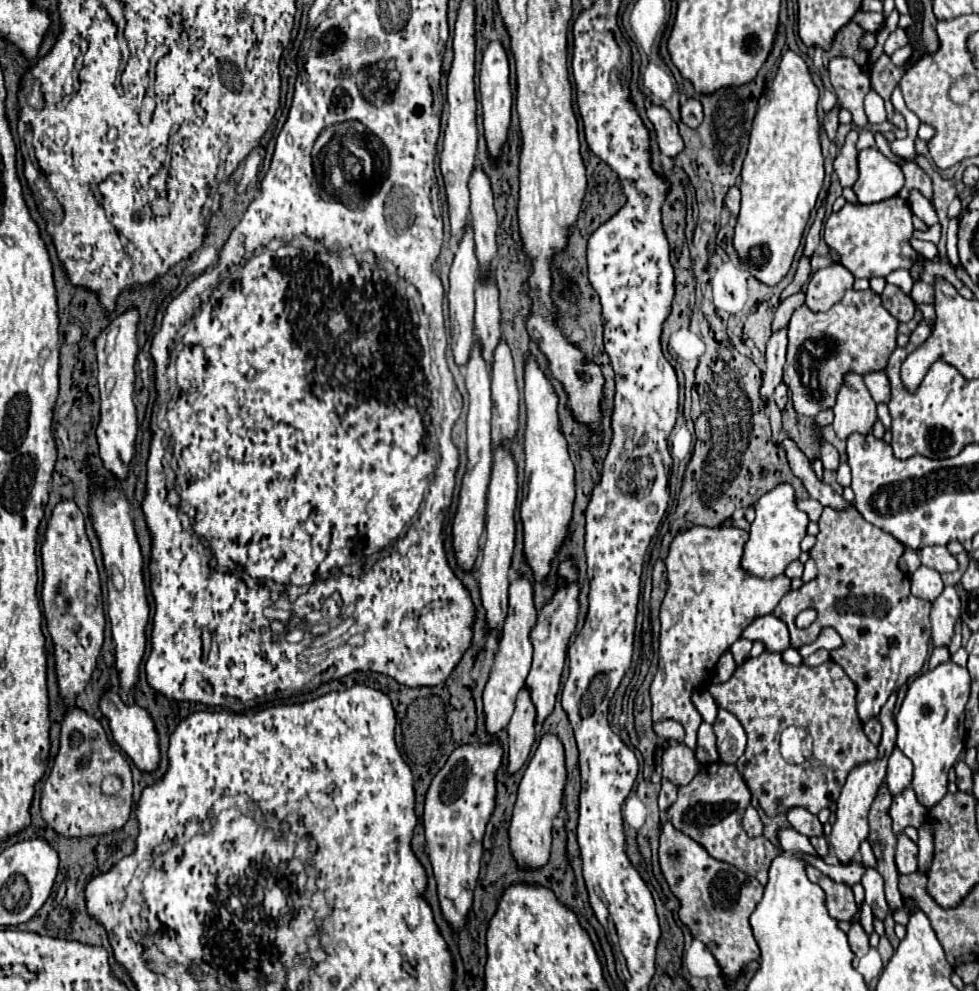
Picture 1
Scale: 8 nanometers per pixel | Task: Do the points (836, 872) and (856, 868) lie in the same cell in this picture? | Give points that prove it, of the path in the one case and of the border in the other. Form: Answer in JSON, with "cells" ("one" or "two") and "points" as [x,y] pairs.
{"cells":"one","points":[[845,874],[853,877]]}

